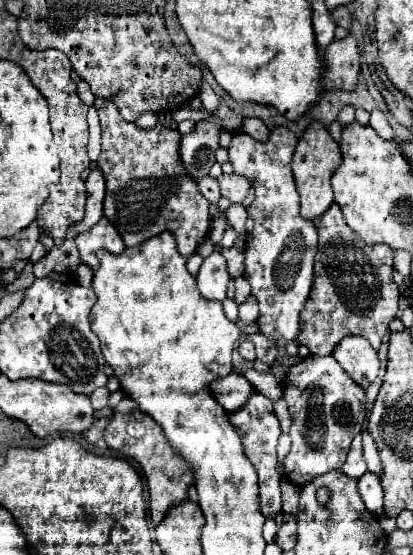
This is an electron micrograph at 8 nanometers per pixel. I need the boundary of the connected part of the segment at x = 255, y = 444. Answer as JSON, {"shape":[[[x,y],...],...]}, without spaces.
{"shape":[[[257,393],[251,401],[245,403],[245,407],[229,413],[229,423],[239,431],[245,455],[249,457],[253,467],[257,469],[257,475],[259,475],[259,509],[267,519],[273,519],[275,515],[281,513],[281,489],[279,489],[281,479],[277,473],[277,455],[275,455],[279,435],[281,435],[281,427],[279,427],[275,413],[273,413],[273,403],[265,395]]]}

